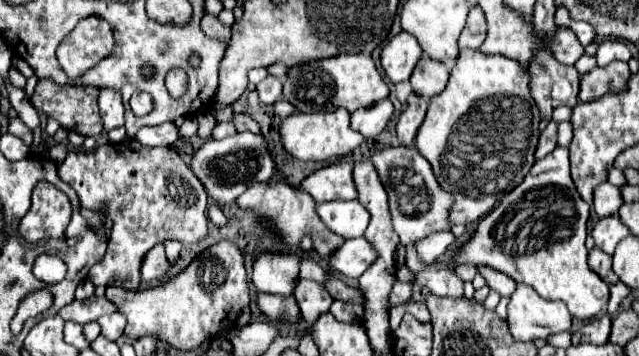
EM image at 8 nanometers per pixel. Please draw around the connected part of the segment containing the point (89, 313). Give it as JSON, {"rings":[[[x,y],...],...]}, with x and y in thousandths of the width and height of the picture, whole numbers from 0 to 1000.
{"rings":[[[141,834],[131,846],[113,846],[110,857],[97,862],[91,874],[91,885],[100,902],[116,902],[125,913],[135,913],[141,902],[150,902],[160,885],[172,885],[182,874],[182,857],[175,846],[169,846],[166,834]]]}

